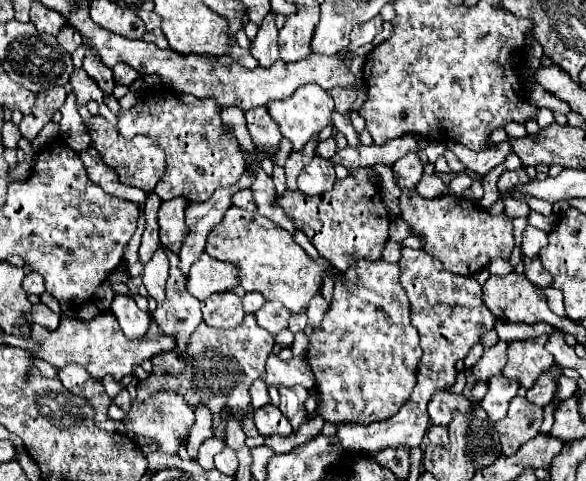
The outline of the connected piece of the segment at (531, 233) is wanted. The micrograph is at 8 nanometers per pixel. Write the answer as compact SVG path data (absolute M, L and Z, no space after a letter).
M528 225L522 233L522 253L526 257L538 257L538 251L548 245L548 235L542 229Z

